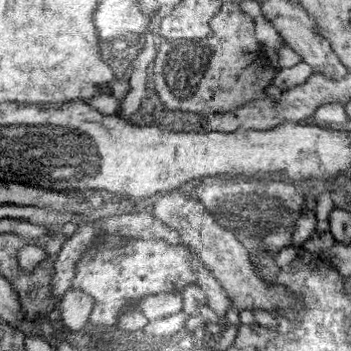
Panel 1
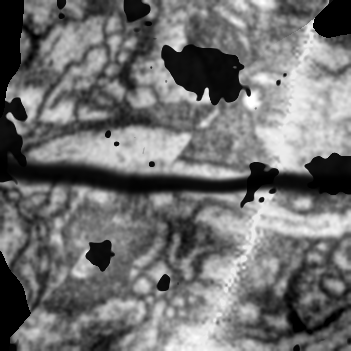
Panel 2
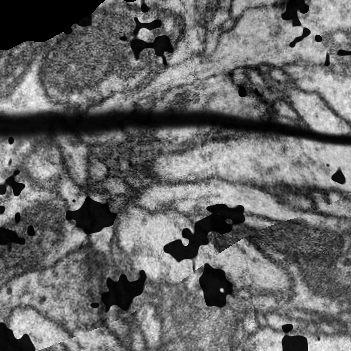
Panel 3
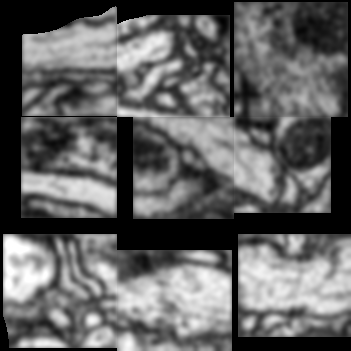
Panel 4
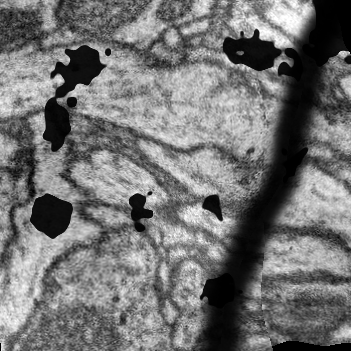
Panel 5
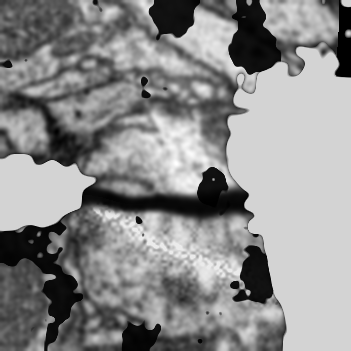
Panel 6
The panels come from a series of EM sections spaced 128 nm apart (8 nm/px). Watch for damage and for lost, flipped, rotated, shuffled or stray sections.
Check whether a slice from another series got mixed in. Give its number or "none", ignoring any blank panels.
none

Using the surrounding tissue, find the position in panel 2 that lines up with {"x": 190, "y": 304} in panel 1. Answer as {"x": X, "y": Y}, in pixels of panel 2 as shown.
{"x": 188, "y": 286}

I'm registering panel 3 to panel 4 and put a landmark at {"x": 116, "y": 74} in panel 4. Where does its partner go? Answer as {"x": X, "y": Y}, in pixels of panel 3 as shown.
{"x": 297, "y": 322}

